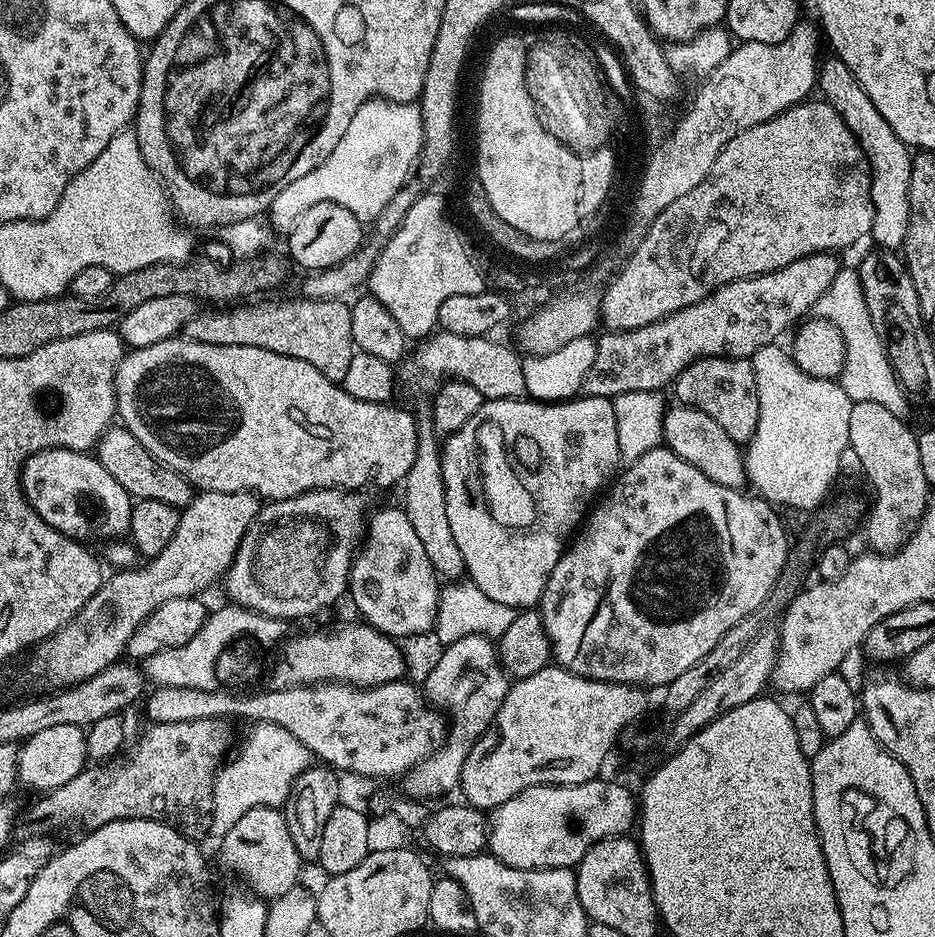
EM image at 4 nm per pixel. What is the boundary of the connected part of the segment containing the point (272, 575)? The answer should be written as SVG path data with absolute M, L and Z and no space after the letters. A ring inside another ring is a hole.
M319 488L294 498L265 503L252 519L238 546L234 562L223 577L222 585L228 591L227 599L241 608L249 608L285 622L300 620L303 616L312 616L330 607L343 592L345 595L349 591L352 561L366 531L370 507L360 496L363 495L356 490Z

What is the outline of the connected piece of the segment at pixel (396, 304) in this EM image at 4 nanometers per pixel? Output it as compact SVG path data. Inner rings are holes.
M436 190L425 192L410 206L410 214L402 218L402 226L378 254L366 288L390 310L402 334L412 342L419 342L437 331L446 298L485 291L483 274L474 268L474 259L460 241L457 225L452 225L448 208Z

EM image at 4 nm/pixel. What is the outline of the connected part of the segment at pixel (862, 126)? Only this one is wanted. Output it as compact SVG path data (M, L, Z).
M825 59L818 68L819 95L846 122L846 126L854 134L854 138L862 146L866 154L866 162L872 171L872 205L874 218L870 240L880 250L900 250L906 238L906 218L910 218L910 170L912 169L913 149L908 147L898 134L894 134L890 122L878 114L874 102L866 98L866 90L858 86L858 78L850 74L850 70L841 60Z

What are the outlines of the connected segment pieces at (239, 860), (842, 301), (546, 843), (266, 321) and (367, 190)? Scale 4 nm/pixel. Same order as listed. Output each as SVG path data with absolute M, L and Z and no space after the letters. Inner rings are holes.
M264 804L254 810L246 810L225 836L219 837L220 860L228 868L233 868L255 895L271 902L277 900L286 890L301 883L302 861L290 838L286 818L280 808L267 808Z
M841 267L840 273L830 282L826 294L818 298L814 309L815 315L834 324L842 334L845 343L845 366L838 377L842 390L853 402L878 402L886 406L891 414L907 417L909 397L900 387L900 380L888 357L888 351L882 346L882 338L874 330L874 322L866 310L864 287L860 281L859 271L855 267Z
M597 778L585 784L530 786L522 794L514 794L510 802L491 809L487 851L515 868L575 869L590 846L633 831L638 820L638 800L620 783Z
M295 298L296 300L276 300L273 302L273 304L250 304L254 302L248 302L245 304L248 304L245 306L245 308L236 308L240 306L228 306L225 308L228 308L225 310L225 312L204 312L201 311L199 314L197 314L194 318L190 320L190 322L186 322L186 326L184 327L183 335L187 337L189 340L193 340L194 342L206 342L207 344L213 344L214 346L262 346L262 350L274 350L274 354L282 354L283 356L289 356L290 358L302 358L306 362L310 362L310 366L314 366L314 370L322 370L322 374L326 374L326 378L330 378L331 380L337 381L337 382L343 382L346 378L347 370L350 367L350 360L352 358L352 355L354 353L354 345L352 342L352 335L350 334L350 314L352 313L351 307L343 299L338 300L305 300L303 298Z
M373 98L367 100L363 106L350 118L350 126L346 126L346 134L338 138L338 146L310 174L302 174L302 178L294 178L290 186L286 186L274 198L266 213L266 220L277 233L287 234L292 231L294 222L310 210L310 206L318 206L318 202L338 202L338 206L346 206L354 218L362 222L371 222L386 210L386 202L398 194L398 190L412 175L420 159L419 151L424 145L422 134L422 114L419 103L396 104L393 100Z

